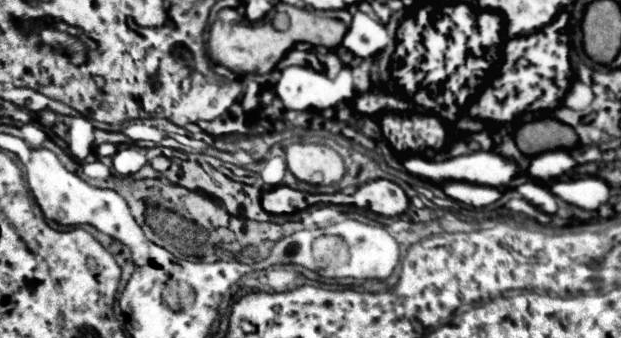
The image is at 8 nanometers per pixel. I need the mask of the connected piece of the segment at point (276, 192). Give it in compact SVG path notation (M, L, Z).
M284 185L280 187L274 187L270 191L266 191L262 195L262 207L270 214L284 215L286 213L294 213L298 209L304 209L310 205L306 193L302 191L292 191Z

